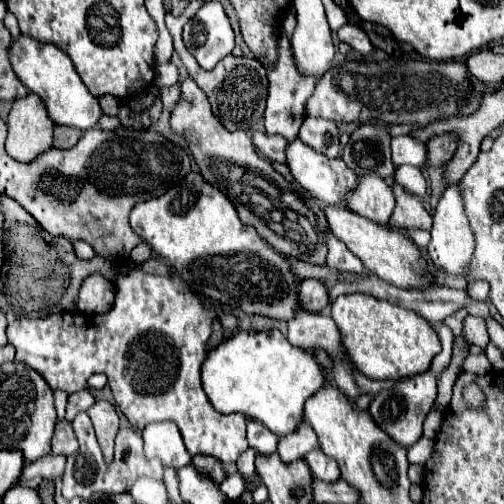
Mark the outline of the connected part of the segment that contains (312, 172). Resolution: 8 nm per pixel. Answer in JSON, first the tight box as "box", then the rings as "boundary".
{"box":[286,138,356,204],"boundary":[[[298,138],[288,142],[286,146],[286,166],[290,168],[292,178],[306,188],[314,198],[326,202],[326,204],[338,204],[338,200],[342,200],[342,192],[346,192],[346,188],[350,188],[350,184],[354,184],[356,174],[350,172],[350,168],[346,168],[346,164],[342,162],[342,158],[326,158],[320,152],[314,152],[310,146],[302,144]]]}

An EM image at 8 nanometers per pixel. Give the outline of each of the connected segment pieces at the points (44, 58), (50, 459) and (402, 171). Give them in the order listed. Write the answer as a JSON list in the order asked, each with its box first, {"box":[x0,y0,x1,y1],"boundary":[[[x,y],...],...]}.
[{"box":[10,34,102,130],"boundary":[[[20,34],[10,42],[10,62],[16,76],[24,82],[24,86],[44,100],[48,114],[56,124],[64,124],[80,130],[98,126],[98,118],[102,116],[100,104],[84,86],[82,78],[78,76],[66,52],[62,52],[54,44],[42,44],[38,40],[32,40],[30,36]]]},{"box":[22,454,66,480],"boundary":[[[48,454],[46,458],[38,458],[36,462],[30,462],[30,464],[24,468],[22,474],[24,474],[26,478],[40,476],[40,478],[54,480],[54,478],[62,476],[64,464],[66,464],[66,458],[62,458],[60,454]]]},{"box":[394,164,426,196],"boundary":[[[408,164],[398,166],[394,172],[394,178],[402,188],[410,190],[412,194],[422,196],[426,192],[426,180],[424,180],[420,168],[416,168],[416,166],[408,166]]]}]

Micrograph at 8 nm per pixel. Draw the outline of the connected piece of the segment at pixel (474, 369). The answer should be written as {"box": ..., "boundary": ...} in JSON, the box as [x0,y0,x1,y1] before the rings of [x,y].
{"box":[462,352,492,376],"boundary":[[[482,352],[482,354],[478,354],[478,356],[468,354],[468,358],[464,360],[462,370],[464,370],[464,372],[470,372],[470,374],[480,376],[480,374],[490,372],[490,370],[492,370],[492,364],[490,364],[490,362],[488,362],[488,358],[484,356],[484,352]]]}

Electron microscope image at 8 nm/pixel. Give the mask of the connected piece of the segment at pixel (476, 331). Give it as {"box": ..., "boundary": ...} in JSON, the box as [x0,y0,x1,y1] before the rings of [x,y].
{"box":[466,316,490,350],"boundary":[[[468,316],[466,318],[466,340],[470,344],[480,346],[482,350],[488,346],[490,336],[488,336],[488,330],[486,330],[486,324],[484,324],[482,318],[478,318],[478,316]]]}

